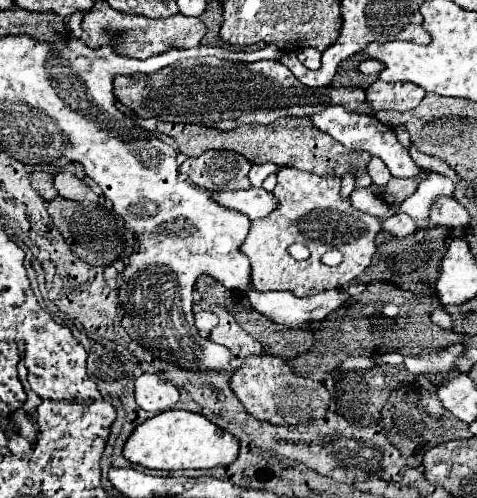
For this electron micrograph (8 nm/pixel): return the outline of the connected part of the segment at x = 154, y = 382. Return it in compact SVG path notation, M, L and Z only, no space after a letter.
M143 373L135 381L135 401L143 411L161 413L165 409L173 409L179 401L179 391L177 387L159 381L157 375Z

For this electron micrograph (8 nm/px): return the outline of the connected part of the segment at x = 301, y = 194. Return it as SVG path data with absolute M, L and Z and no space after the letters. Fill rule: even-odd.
M283 167L277 173L277 187L273 189L277 209L263 219L251 221L249 235L241 245L241 251L249 257L253 267L251 279L255 289L291 291L297 297L309 297L325 289L343 289L369 267L381 221L353 209L349 201L343 201L339 197L339 187L341 179L317 177L307 171ZM293 243L303 243L311 255L303 261L295 259L289 253ZM333 249L343 253L343 261L329 267L321 261L321 257Z

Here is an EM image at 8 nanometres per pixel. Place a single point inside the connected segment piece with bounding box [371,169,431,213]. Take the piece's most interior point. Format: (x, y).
(398, 189)

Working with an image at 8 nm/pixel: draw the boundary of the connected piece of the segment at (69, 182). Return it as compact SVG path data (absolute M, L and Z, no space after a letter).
M57 173L55 175L55 189L63 199L71 201L97 201L97 195L83 183L83 179L75 177L73 173Z

